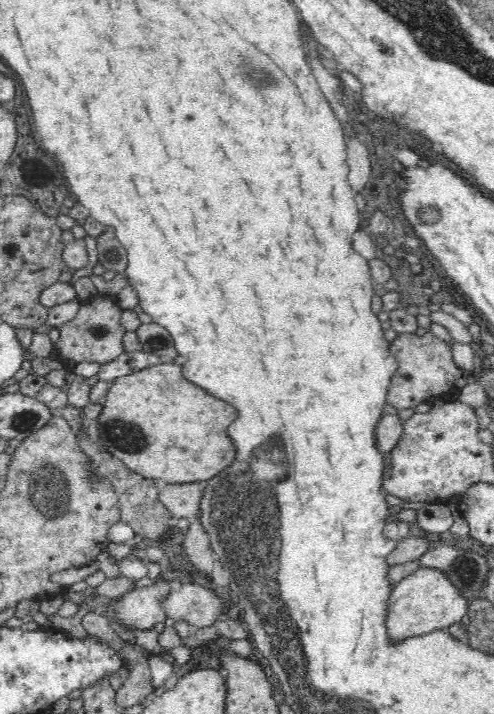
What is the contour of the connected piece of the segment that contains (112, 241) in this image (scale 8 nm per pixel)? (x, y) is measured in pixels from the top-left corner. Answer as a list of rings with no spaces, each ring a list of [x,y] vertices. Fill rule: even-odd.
[[[107,226],[107,229],[96,238],[96,241],[98,264],[106,266],[105,268],[108,271],[123,274],[128,256],[126,249],[114,234],[114,228]]]

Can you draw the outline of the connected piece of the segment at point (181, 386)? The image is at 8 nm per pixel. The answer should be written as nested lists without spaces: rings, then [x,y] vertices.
[[[170,361],[112,378],[101,403],[100,414],[94,420],[98,444],[119,458],[127,469],[146,478],[156,478],[158,482],[208,480],[228,466],[228,458],[232,458],[224,426],[236,412],[232,406],[208,398],[202,389],[196,390],[180,376],[180,367]]]

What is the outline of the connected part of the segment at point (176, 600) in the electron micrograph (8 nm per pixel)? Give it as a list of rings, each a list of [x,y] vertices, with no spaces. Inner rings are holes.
[[[188,583],[165,598],[165,611],[169,622],[184,618],[189,622],[191,629],[195,630],[212,625],[216,620],[223,618],[221,603],[222,600],[212,590]]]

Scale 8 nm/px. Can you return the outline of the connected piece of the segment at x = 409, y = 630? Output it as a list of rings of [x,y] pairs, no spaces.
[[[420,566],[412,574],[395,583],[391,592],[391,614],[387,625],[391,634],[424,634],[434,628],[458,623],[466,616],[469,599],[452,582],[450,575],[439,566]]]

